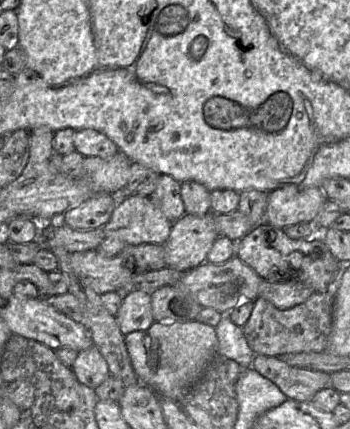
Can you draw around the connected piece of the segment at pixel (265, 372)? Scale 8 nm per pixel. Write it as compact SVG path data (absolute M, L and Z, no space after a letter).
M255 355L251 369L272 381L289 399L311 401L314 395L331 387L331 374L292 367L278 357Z

